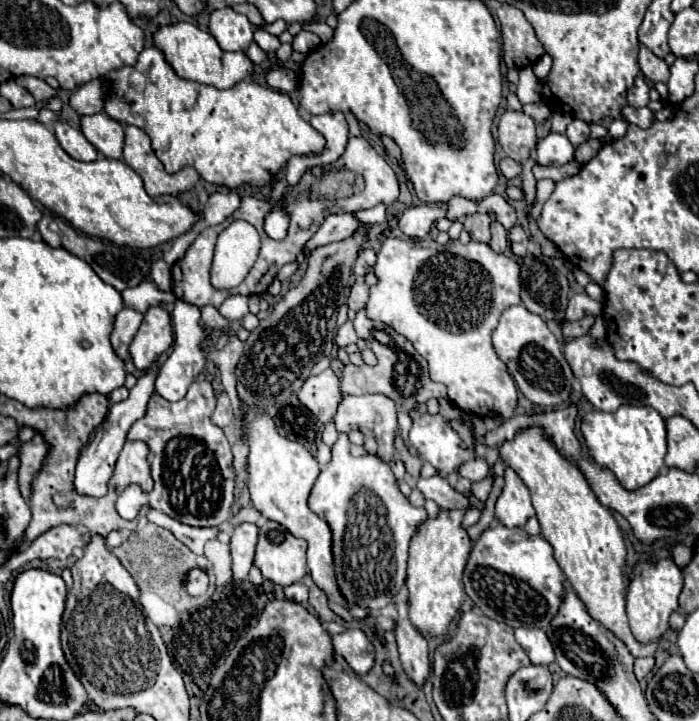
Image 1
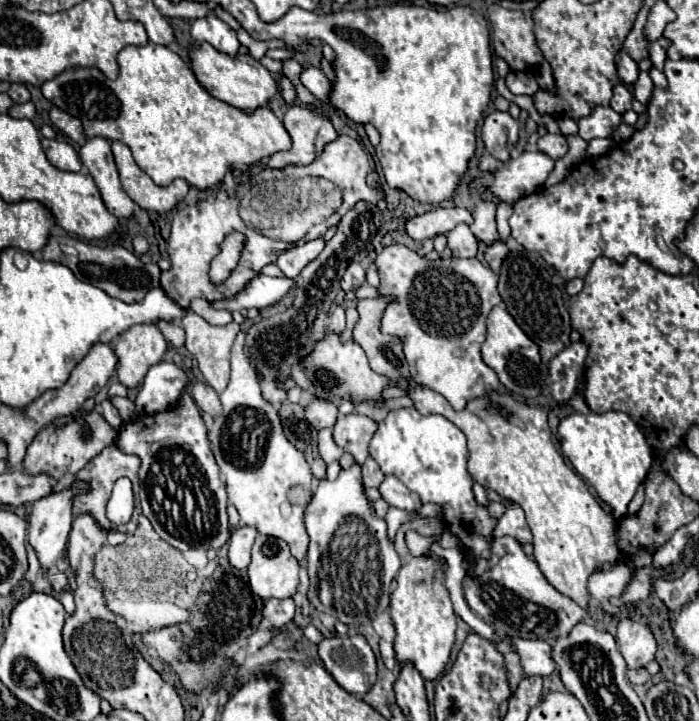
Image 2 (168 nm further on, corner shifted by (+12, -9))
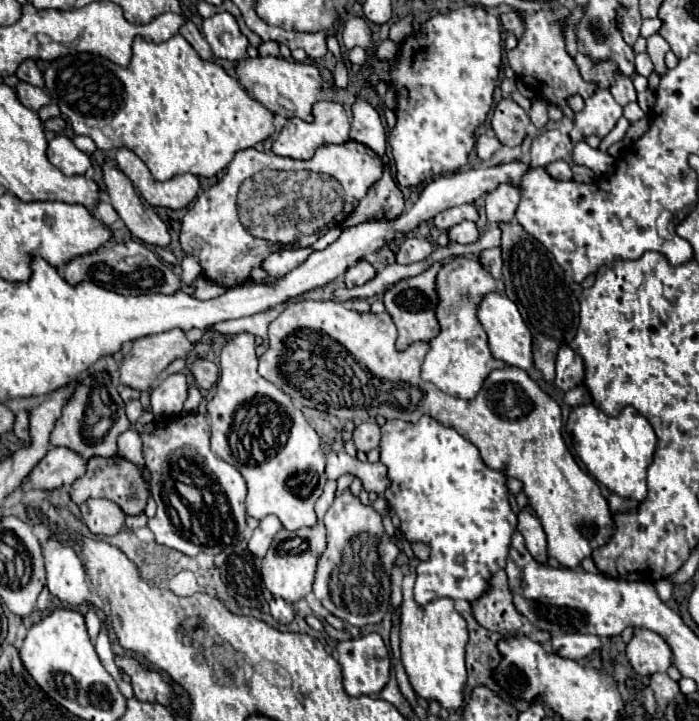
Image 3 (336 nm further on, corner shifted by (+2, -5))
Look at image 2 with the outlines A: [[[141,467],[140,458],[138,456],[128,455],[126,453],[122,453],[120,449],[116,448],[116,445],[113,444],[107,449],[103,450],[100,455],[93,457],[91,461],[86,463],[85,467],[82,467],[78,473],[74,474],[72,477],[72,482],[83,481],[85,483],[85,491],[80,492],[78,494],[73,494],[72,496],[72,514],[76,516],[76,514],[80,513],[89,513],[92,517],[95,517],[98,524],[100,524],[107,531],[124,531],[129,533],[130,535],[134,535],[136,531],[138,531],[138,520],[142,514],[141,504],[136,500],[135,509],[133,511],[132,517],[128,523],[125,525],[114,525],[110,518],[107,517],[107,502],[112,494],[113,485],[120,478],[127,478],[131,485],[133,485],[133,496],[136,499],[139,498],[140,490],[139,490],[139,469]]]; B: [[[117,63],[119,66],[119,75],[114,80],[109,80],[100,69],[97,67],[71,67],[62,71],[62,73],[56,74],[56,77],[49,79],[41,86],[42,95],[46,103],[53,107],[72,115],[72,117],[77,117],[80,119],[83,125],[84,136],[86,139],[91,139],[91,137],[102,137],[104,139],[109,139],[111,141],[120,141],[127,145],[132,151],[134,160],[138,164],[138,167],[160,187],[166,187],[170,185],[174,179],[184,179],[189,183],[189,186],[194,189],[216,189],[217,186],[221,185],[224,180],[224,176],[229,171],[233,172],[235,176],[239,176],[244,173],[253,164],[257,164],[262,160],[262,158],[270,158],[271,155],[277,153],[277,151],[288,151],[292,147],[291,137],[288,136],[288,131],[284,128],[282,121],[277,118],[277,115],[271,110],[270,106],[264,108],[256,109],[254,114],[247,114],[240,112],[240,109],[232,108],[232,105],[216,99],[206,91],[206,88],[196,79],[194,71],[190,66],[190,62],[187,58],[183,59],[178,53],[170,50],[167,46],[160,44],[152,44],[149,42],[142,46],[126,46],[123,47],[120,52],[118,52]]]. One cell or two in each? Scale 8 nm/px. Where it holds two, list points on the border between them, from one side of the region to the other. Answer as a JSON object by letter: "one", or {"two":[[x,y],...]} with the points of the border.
{"A":"one","B":"one"}

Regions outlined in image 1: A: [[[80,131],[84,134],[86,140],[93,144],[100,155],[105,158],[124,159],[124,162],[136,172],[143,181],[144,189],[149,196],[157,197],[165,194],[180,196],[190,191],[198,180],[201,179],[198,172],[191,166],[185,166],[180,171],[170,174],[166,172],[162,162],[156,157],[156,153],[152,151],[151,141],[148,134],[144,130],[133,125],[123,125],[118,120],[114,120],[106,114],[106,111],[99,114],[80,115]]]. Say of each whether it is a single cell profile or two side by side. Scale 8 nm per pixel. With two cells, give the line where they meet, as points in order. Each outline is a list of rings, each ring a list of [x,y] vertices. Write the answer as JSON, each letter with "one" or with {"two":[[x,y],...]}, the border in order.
{"A":{"two":[[125,125],[122,147],[123,158]]}}

